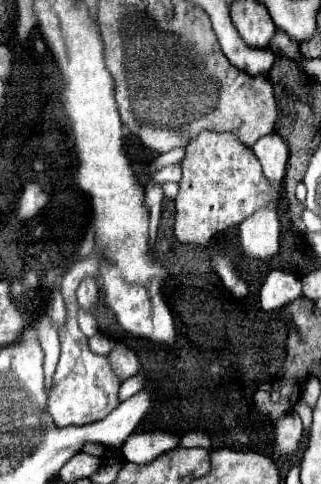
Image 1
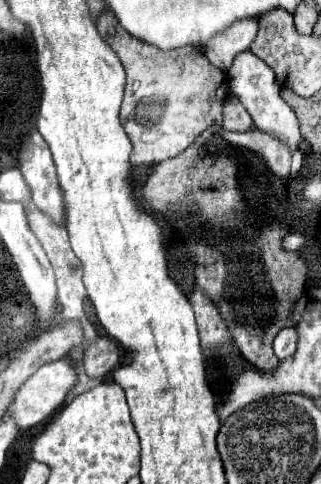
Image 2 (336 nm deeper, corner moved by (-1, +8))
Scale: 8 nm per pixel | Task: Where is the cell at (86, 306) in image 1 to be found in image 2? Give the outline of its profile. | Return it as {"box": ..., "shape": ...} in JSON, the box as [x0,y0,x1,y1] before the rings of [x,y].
{"box":[17,130,65,224],"shape":[[[33,130],[21,144],[17,164],[27,184],[31,186],[35,206],[55,224],[65,224],[63,192],[59,192],[59,184],[55,180],[51,150],[47,148],[47,142],[39,136],[37,130]]]}

